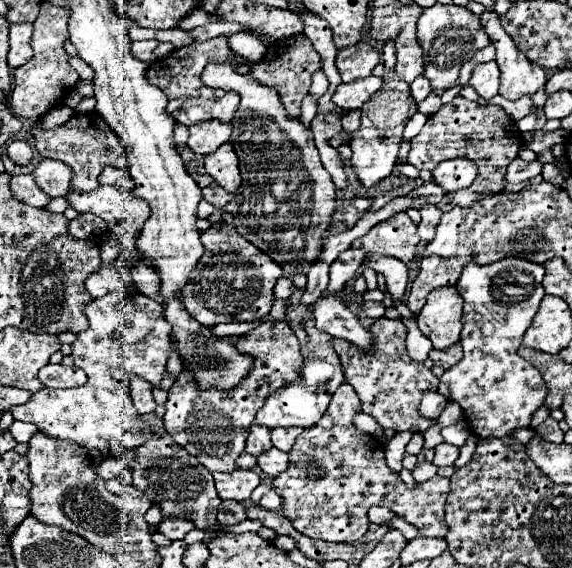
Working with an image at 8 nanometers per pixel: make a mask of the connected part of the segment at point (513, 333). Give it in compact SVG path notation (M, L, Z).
M501 259L491 265L475 265L467 263L463 269L463 275L457 281L457 289L461 297L465 299L463 303L463 331L461 331L461 345L463 345L463 359L455 363L455 367L447 369L441 375L439 383L439 393L445 395L449 401L455 401L461 405L465 419L471 425L471 431L477 437L505 437L511 435L515 429L529 427L533 413L545 405L547 397L547 387L543 383L541 373L527 361L523 359L517 351L523 343L523 335L527 327L531 327L531 321L539 309L539 303L545 295L543 291L543 275L545 267L525 261L525 259Z

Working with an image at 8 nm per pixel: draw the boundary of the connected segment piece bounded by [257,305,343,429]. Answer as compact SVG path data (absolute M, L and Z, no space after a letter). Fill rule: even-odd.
M309 305L303 329L305 329L305 333L309 337L309 343L301 347L301 351L303 351L303 367L299 371L301 373L299 383L289 383L287 387L281 387L279 391L271 393L267 397L263 409L257 413L257 423L265 425L269 429L293 427L293 425L295 427L311 427L311 425L315 425L323 417L323 413L327 411L333 393L343 383L343 371L341 371L339 355L331 347L333 337L315 327L313 305Z

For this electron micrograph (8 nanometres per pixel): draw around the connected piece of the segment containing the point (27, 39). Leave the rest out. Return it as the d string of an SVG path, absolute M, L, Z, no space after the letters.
M33 23L11 25L11 49L9 49L9 57L7 57L9 67L17 69L31 59L31 55L33 55L31 35L33 35Z

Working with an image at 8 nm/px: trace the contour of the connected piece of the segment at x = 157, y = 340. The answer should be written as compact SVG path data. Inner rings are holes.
M123 291L109 293L93 299L85 307L89 329L77 335L73 343L73 361L87 373L87 383L73 389L51 389L44 387L27 403L15 405L9 411L17 421L27 421L39 427L41 433L53 439L69 439L81 447L97 449L105 457L123 457L127 451L143 445L151 435L147 423L139 419L129 397L129 375L147 379L153 387L157 405L167 401L167 391L159 389L165 375L165 363L171 349L171 325L163 319L163 307L135 293L125 301Z

